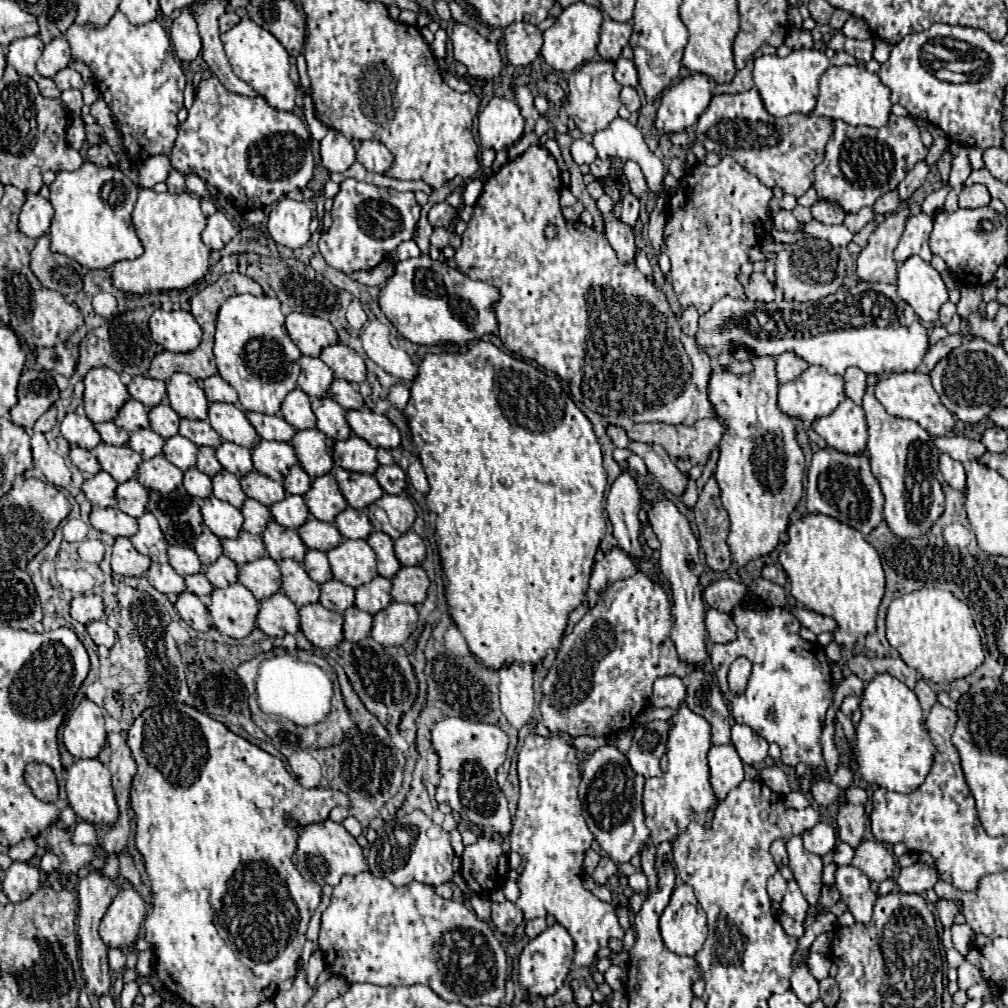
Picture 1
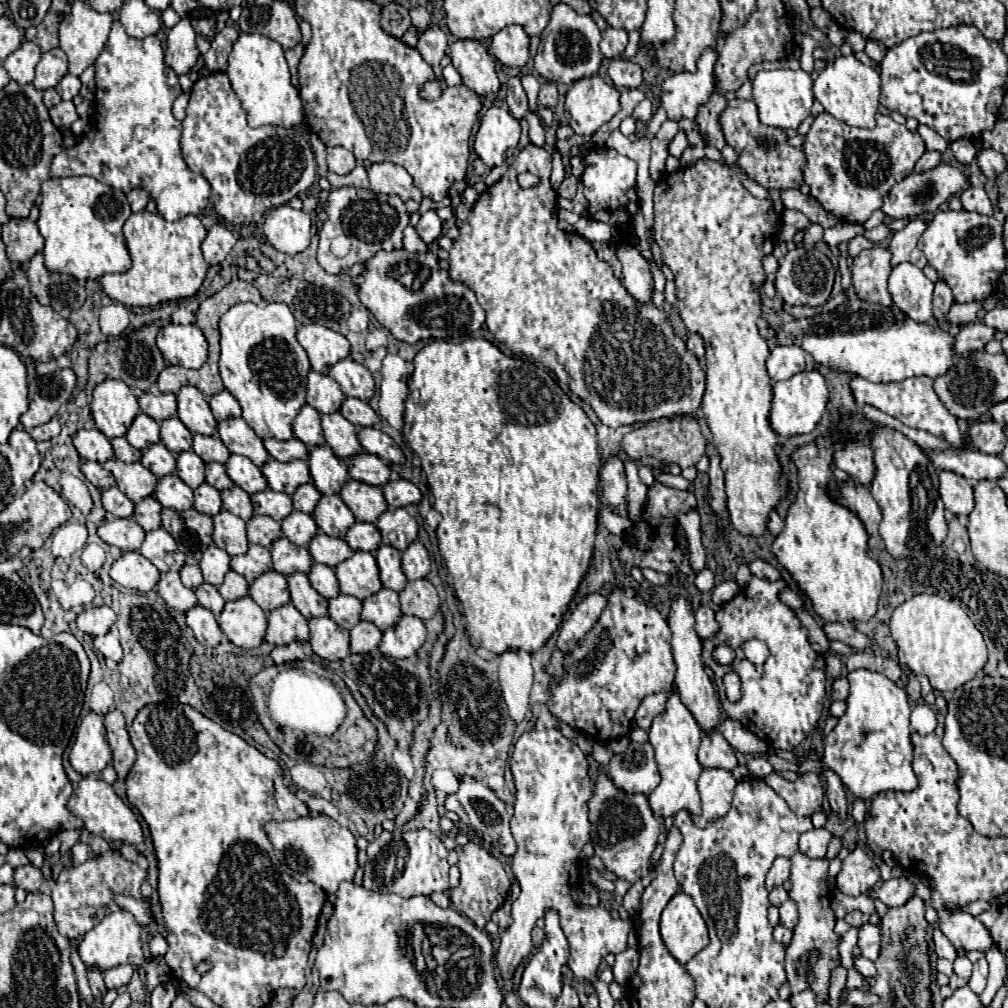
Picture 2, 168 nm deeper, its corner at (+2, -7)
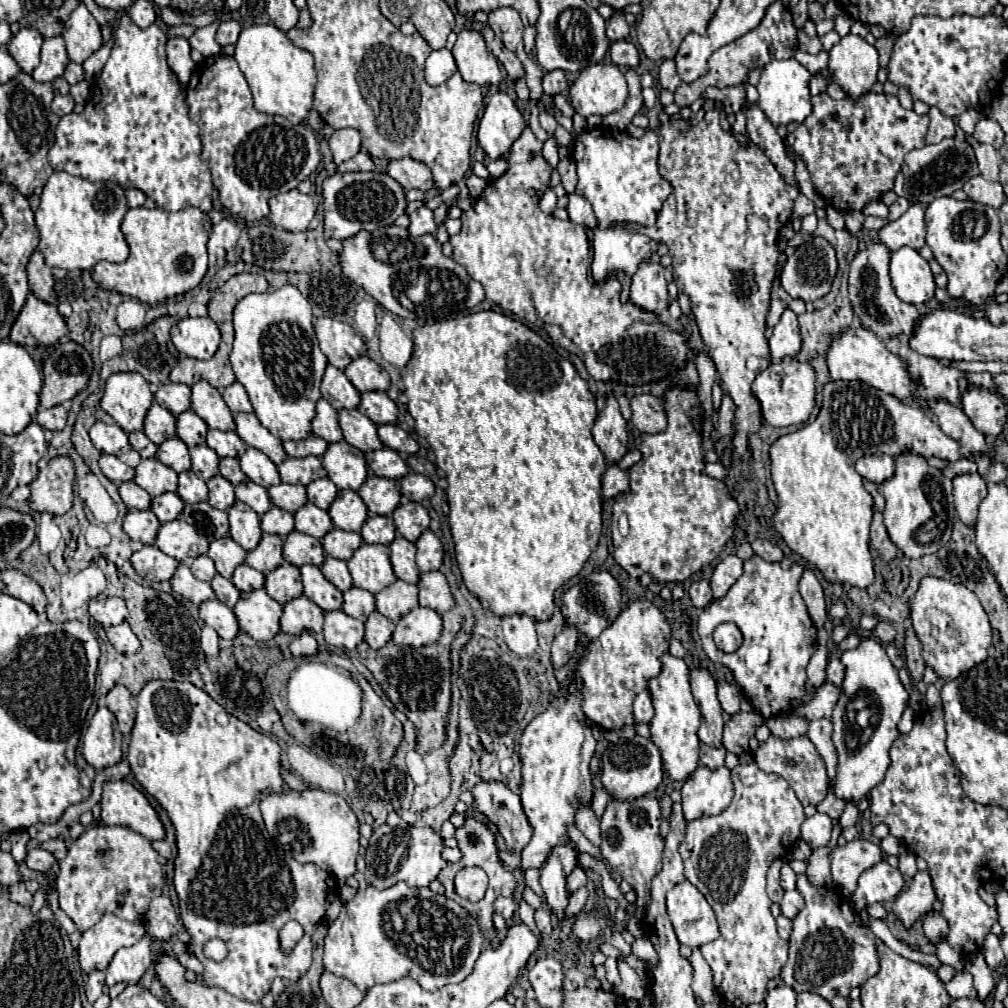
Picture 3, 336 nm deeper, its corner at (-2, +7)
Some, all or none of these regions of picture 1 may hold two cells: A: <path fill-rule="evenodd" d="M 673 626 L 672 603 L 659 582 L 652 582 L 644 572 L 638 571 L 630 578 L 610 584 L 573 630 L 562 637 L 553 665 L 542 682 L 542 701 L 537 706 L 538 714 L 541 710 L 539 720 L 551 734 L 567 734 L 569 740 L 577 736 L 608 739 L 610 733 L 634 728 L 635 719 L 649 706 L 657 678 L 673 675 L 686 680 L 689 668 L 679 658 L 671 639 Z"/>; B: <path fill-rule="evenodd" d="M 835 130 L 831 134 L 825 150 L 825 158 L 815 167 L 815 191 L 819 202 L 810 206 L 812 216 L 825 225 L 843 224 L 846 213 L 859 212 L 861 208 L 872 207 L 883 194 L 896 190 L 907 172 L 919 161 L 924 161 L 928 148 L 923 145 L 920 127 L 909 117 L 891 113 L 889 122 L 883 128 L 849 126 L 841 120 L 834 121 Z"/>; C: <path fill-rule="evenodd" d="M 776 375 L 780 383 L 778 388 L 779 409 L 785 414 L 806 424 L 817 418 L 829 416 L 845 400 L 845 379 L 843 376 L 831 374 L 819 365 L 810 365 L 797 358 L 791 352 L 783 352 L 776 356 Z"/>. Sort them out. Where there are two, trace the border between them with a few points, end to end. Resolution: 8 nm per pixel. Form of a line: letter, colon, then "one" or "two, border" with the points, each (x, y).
A: one
B: two, border (820, 199), (834, 201), (845, 213)
C: two, border (809, 364), (796, 378), (780, 384)

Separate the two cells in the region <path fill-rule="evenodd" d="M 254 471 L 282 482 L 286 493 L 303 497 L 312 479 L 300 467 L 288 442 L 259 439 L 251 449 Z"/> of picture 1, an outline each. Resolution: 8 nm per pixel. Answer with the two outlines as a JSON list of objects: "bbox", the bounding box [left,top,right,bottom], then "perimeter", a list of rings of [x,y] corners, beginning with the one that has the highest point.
[{"bbox":[251,439,296,482],"perimeter":[[[259,439],[251,449],[254,471],[277,482],[287,476],[291,465],[296,464],[292,446],[288,442]]]},{"bbox":[282,462,312,497],"perimeter":[[[296,462],[295,465],[291,465],[291,469],[288,469],[287,476],[284,476],[282,484],[286,493],[297,494],[303,497],[303,494],[311,487],[311,482],[312,479],[307,472]]]}]

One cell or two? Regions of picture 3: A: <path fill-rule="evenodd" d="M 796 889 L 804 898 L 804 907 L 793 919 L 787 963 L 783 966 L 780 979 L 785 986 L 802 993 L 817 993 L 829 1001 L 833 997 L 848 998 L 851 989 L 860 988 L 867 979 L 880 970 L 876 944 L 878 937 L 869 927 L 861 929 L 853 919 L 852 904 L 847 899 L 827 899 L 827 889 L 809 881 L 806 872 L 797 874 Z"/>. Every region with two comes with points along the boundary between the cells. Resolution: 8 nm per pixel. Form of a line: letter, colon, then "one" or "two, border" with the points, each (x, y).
A: one

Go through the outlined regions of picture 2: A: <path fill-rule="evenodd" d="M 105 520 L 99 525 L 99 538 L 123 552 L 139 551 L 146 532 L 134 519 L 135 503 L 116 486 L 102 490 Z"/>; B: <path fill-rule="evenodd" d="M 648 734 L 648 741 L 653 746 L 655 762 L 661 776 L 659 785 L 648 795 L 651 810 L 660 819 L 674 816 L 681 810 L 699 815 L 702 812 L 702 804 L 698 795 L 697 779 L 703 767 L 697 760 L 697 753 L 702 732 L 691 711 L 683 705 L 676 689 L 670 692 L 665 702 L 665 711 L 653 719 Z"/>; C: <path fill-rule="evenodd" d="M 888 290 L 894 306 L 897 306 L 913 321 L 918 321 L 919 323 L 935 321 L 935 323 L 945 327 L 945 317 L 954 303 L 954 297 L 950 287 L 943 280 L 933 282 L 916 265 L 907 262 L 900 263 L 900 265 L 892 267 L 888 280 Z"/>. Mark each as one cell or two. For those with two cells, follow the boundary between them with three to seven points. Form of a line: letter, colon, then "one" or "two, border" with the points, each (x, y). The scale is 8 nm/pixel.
A: two, border (106, 514), (109, 513), (119, 517), (130, 516), (133, 518)
B: one
C: two, border (934, 282), (931, 298), (933, 320)

